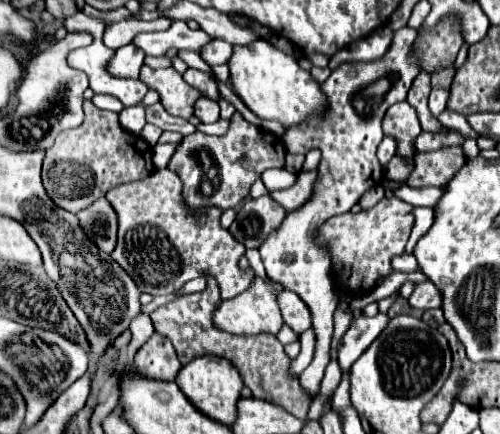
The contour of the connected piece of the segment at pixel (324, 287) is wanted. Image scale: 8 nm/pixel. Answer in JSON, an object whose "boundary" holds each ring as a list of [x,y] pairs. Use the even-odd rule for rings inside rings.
{"boundary":[[[410,26],[398,30],[392,42],[392,50],[388,50],[388,54],[376,62],[366,62],[366,64],[358,62],[356,76],[348,76],[346,66],[336,68],[330,74],[330,78],[322,84],[324,94],[328,94],[328,104],[332,106],[328,118],[324,118],[320,126],[298,126],[286,130],[286,134],[282,136],[286,150],[290,154],[308,154],[312,148],[318,148],[322,152],[318,178],[312,188],[312,198],[308,198],[300,208],[292,210],[292,214],[288,212],[282,224],[276,230],[272,230],[258,248],[262,254],[262,262],[266,266],[266,274],[278,280],[286,290],[296,292],[312,312],[312,328],[316,330],[316,352],[312,364],[300,374],[300,384],[310,390],[312,398],[318,394],[320,380],[330,362],[330,344],[334,330],[332,314],[338,304],[338,294],[330,276],[332,270],[330,270],[328,248],[316,246],[312,236],[328,218],[348,212],[366,190],[380,184],[384,176],[384,168],[376,158],[376,148],[384,136],[380,122],[392,104],[406,100],[412,80],[422,70],[420,60],[412,56],[418,36],[420,32]],[[380,78],[388,80],[388,90],[384,96],[374,96],[372,86]]]}

